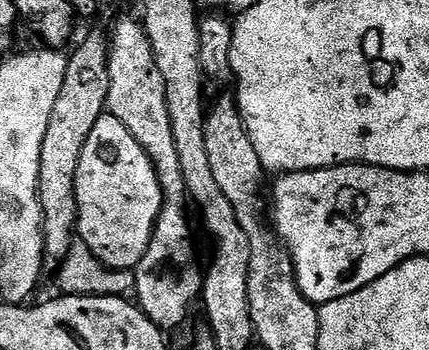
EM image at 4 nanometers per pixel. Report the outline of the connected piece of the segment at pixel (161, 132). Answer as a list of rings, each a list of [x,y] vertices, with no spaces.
[[[139,19],[136,20],[120,20],[113,26],[112,32],[110,31],[110,39],[108,42],[108,69],[110,70],[110,94],[108,95],[108,106],[106,109],[107,115],[118,118],[118,122],[122,122],[122,126],[126,126],[126,130],[130,130],[130,134],[134,134],[134,142],[138,142],[138,146],[142,146],[142,150],[150,158],[150,162],[154,166],[156,171],[156,177],[158,182],[162,186],[164,191],[164,205],[158,218],[156,219],[156,226],[152,231],[152,237],[150,238],[150,246],[146,250],[146,254],[142,254],[142,262],[138,262],[135,266],[137,284],[134,291],[135,303],[144,311],[150,318],[150,322],[154,322],[165,333],[171,334],[175,328],[180,328],[188,320],[188,315],[192,312],[192,307],[197,303],[201,303],[206,287],[206,264],[202,259],[202,244],[196,241],[196,228],[198,232],[198,224],[195,219],[192,220],[188,217],[188,208],[190,209],[190,197],[188,194],[188,187],[186,186],[186,178],[184,177],[184,167],[181,160],[178,159],[178,146],[176,145],[176,135],[174,130],[170,126],[170,110],[168,109],[168,87],[166,82],[162,82],[162,70],[160,65],[154,62],[154,54],[152,53],[152,38],[149,33],[144,31],[144,25]]]

